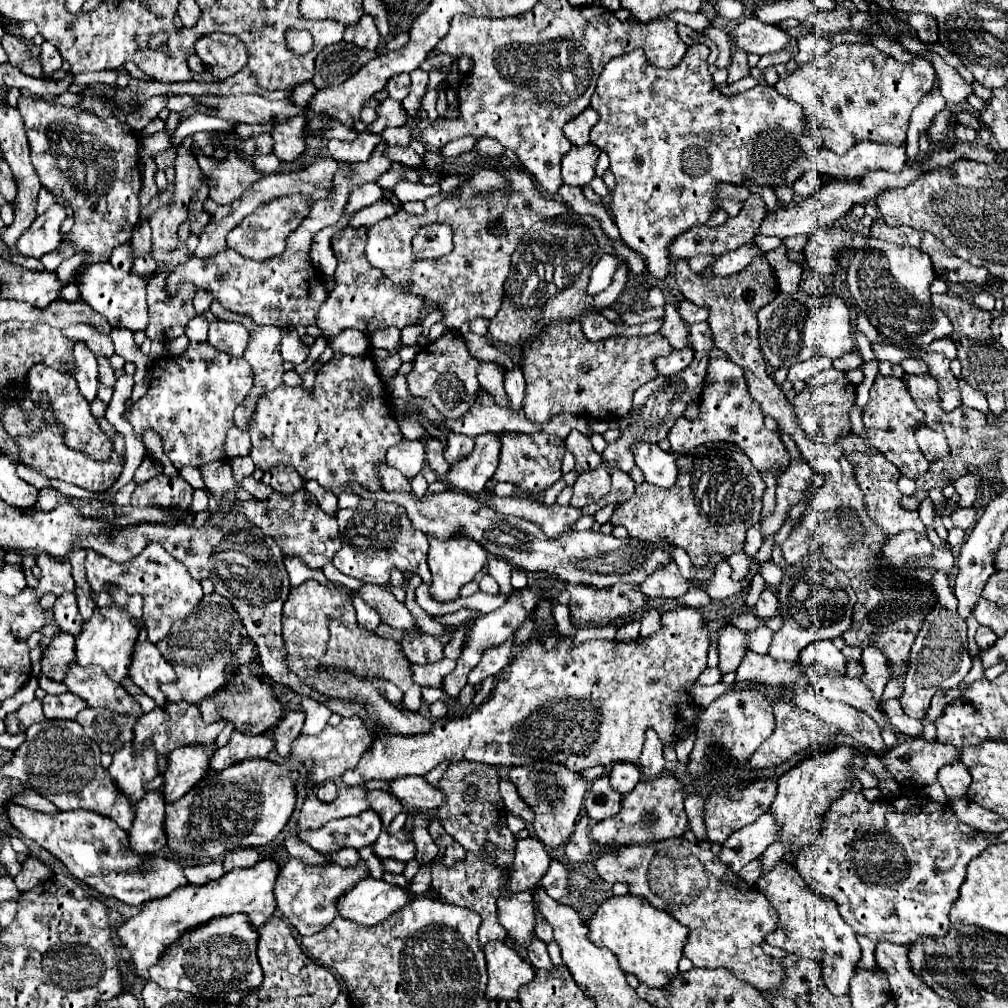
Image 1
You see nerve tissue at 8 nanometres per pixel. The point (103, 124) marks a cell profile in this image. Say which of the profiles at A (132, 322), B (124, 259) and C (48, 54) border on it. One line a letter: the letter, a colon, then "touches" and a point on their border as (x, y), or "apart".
A: touches (97, 261)
B: touches (115, 247)
C: apart

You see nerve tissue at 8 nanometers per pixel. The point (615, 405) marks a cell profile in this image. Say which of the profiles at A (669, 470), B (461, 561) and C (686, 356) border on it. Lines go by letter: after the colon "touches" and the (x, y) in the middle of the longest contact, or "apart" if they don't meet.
A: apart
B: apart
C: touches (658, 358)

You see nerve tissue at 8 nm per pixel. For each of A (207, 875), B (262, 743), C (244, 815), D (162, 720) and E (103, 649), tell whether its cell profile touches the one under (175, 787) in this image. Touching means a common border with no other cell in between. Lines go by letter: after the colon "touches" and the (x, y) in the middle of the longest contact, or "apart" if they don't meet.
A: apart
B: touches (211, 757)
C: touches (190, 788)
D: touches (188, 744)
E: apart

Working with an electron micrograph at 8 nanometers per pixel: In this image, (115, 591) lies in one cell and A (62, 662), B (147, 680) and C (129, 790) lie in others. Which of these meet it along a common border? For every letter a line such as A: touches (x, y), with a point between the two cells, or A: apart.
A: apart
B: touches (148, 638)
C: apart

